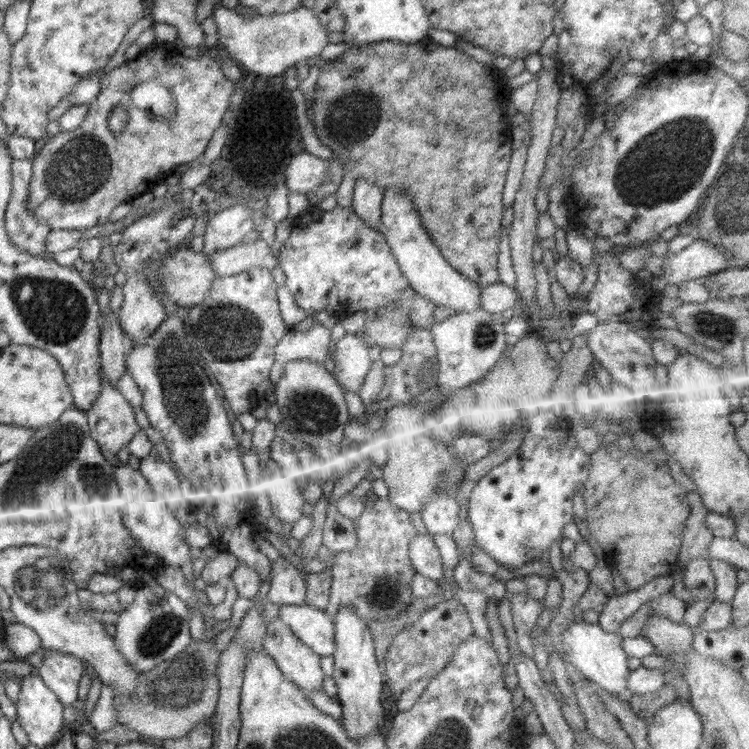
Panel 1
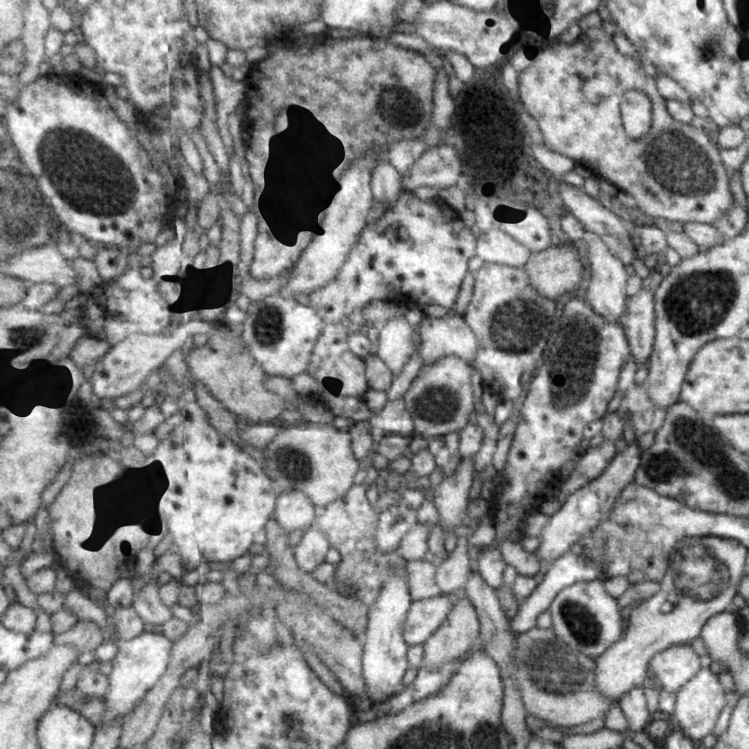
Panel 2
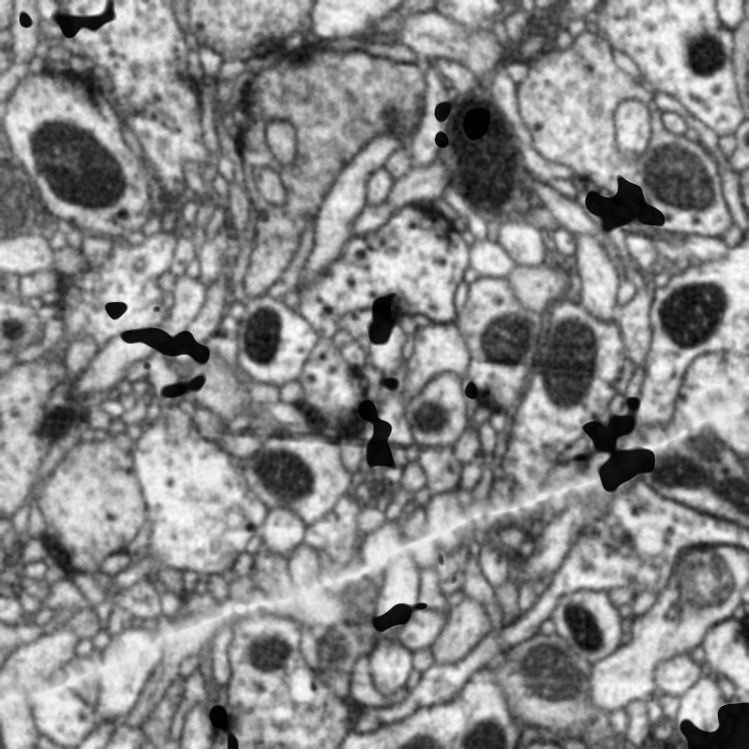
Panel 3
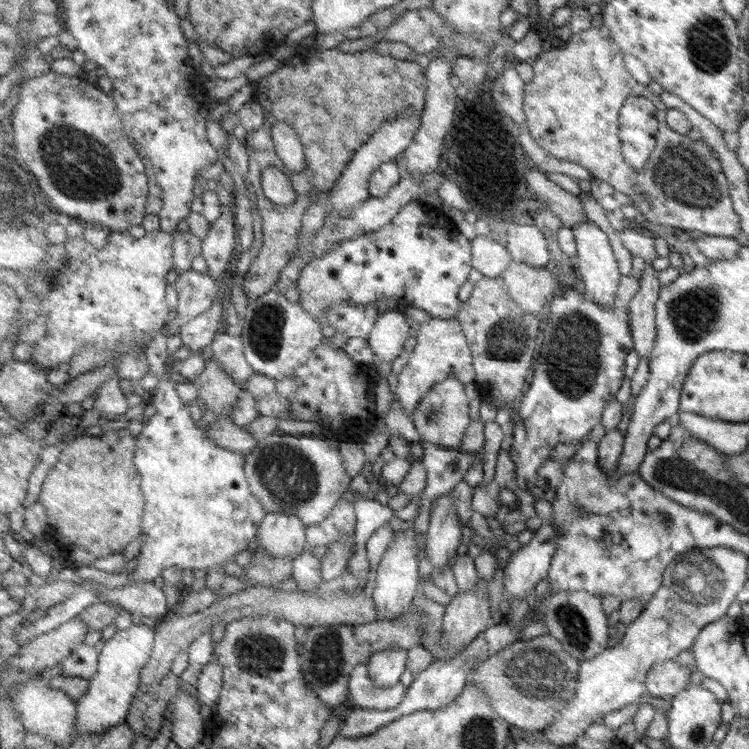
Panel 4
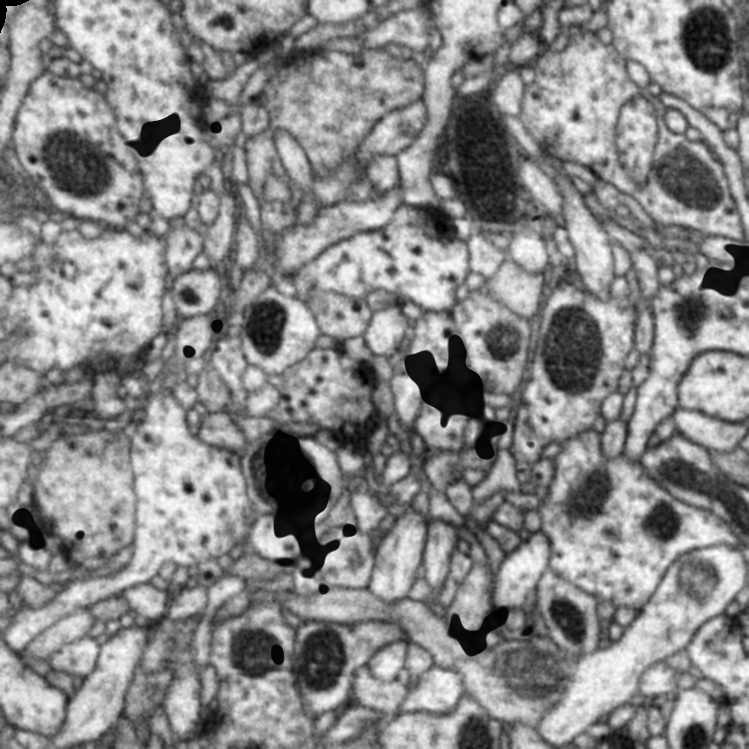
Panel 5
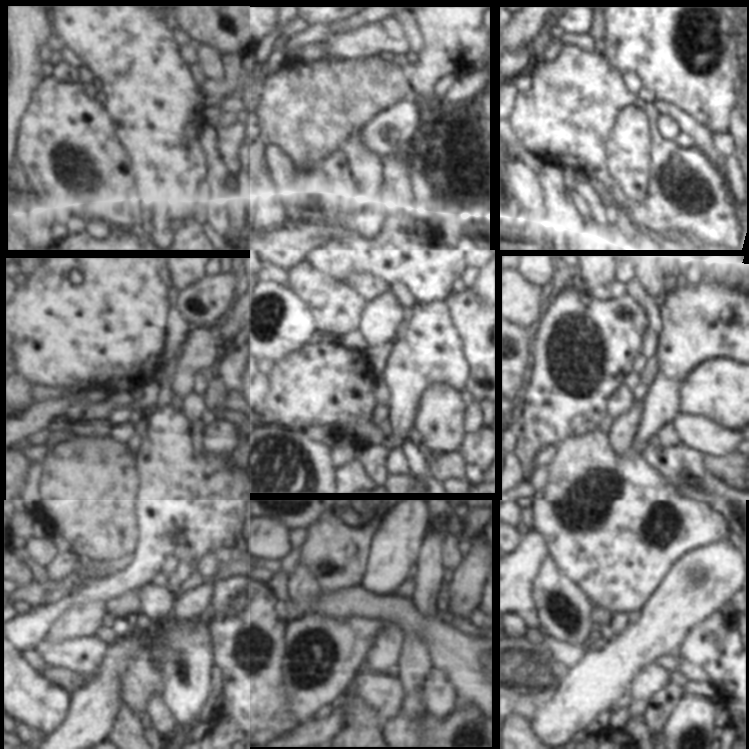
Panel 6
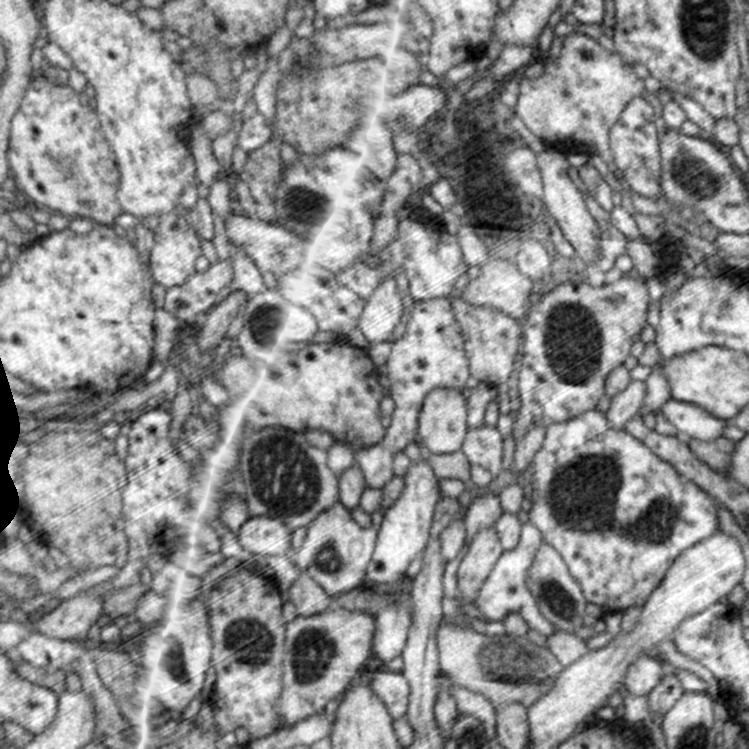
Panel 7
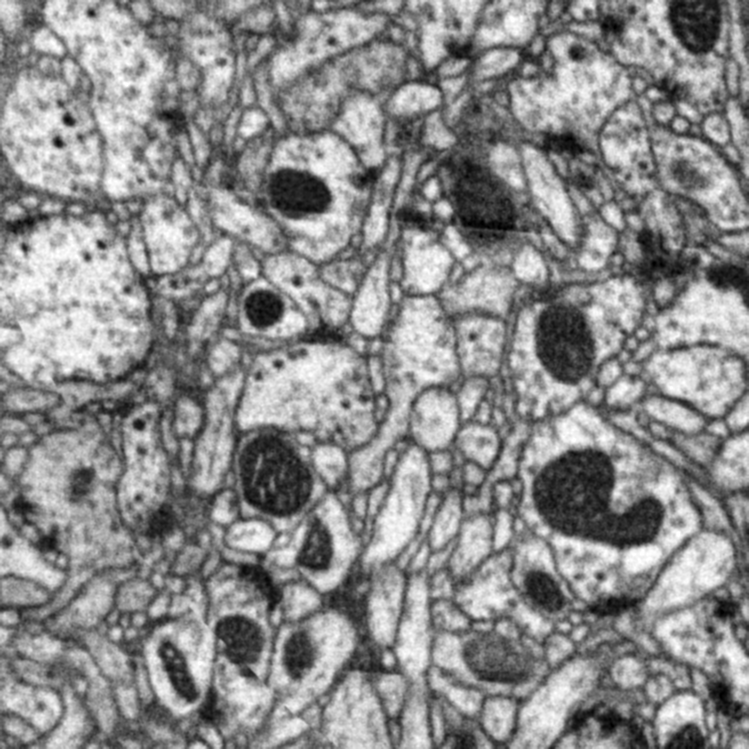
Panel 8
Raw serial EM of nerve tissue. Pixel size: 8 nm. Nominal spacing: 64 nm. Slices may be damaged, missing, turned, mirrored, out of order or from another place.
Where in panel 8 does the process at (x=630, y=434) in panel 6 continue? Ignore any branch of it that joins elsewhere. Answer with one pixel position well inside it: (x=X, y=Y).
(x=627, y=391)

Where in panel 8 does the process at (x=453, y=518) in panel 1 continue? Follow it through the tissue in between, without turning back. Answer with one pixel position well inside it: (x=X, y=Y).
(x=252, y=536)

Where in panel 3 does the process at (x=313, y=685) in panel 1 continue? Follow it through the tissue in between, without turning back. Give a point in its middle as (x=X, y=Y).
(x=468, y=624)

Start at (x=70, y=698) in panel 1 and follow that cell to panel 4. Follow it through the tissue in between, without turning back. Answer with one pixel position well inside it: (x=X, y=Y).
(x=664, y=679)

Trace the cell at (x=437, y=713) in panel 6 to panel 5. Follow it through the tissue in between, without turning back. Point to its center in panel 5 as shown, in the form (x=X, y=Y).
(x=439, y=691)

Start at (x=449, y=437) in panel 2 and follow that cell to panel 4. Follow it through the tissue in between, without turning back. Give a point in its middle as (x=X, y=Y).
(x=445, y=467)

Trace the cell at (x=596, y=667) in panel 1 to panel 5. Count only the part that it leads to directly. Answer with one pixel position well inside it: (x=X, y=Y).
(x=100, y=706)

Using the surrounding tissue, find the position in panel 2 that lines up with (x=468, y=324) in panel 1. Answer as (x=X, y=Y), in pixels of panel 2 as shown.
(x=284, y=316)

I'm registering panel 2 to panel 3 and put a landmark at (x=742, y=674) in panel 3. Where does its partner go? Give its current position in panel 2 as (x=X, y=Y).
(x=736, y=667)

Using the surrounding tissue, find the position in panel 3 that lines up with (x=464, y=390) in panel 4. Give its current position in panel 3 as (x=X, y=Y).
(x=459, y=392)

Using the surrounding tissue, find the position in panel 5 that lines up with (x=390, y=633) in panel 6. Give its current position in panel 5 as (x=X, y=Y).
(x=394, y=636)

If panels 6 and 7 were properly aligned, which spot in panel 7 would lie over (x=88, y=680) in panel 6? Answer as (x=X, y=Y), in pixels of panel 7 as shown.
(x=79, y=685)

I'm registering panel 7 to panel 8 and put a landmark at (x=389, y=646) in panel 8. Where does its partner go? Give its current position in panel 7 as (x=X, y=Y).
(x=397, y=647)

